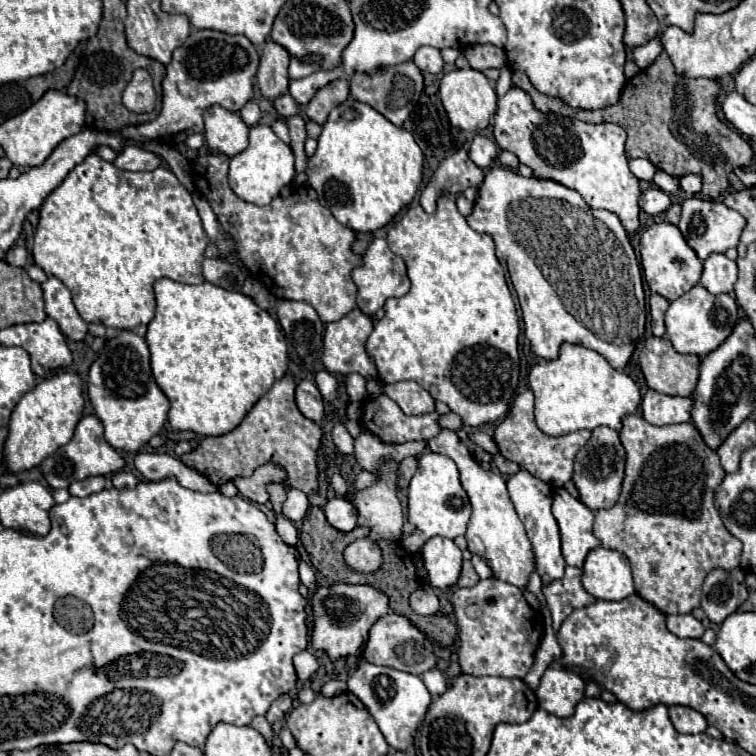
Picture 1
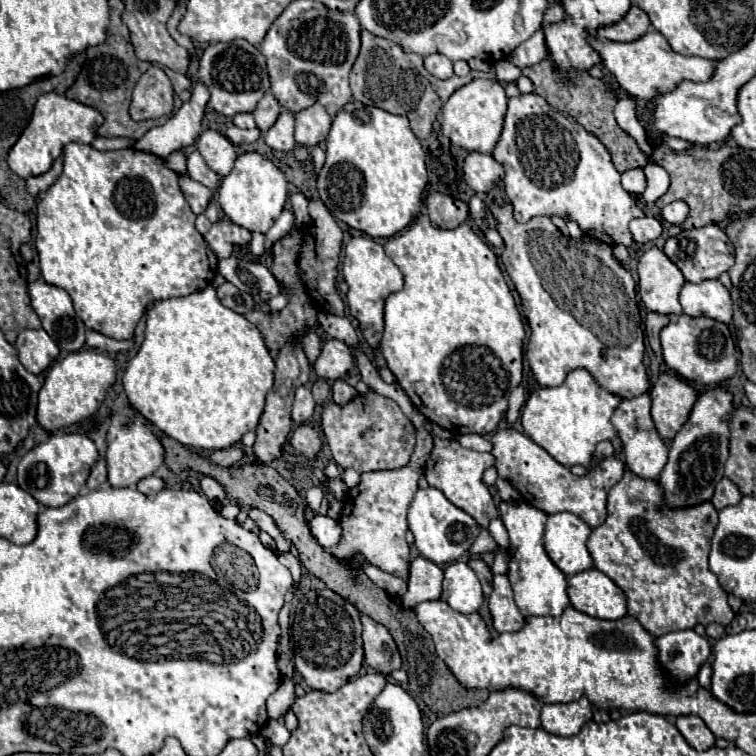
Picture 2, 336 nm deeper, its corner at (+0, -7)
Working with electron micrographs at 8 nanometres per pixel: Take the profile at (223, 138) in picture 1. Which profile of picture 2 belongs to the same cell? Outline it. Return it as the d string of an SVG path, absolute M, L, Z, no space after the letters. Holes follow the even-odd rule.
M206 130L206 132L200 134L200 138L198 138L198 152L202 154L206 164L218 176L226 176L232 170L234 160L236 160L234 146L228 142L228 138L224 138L216 130Z

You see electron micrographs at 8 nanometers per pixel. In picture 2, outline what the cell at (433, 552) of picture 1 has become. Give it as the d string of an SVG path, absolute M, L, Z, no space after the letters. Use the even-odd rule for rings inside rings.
M458 560L444 568L444 590L442 600L448 602L456 612L460 614L472 614L478 612L478 608L484 602L484 592L480 586L480 580L476 578L474 570Z

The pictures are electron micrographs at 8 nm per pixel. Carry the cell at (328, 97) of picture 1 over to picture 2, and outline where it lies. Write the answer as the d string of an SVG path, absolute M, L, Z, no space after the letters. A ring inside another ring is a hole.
M314 104L314 106L298 112L294 118L296 118L294 140L300 146L312 148L312 146L318 146L322 140L326 140L332 118L320 104Z

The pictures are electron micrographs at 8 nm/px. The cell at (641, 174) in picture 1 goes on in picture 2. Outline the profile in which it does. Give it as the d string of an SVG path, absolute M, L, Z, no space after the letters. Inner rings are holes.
M634 168L634 170L626 170L622 174L622 186L630 192L630 194L642 194L646 188L646 176L642 168Z

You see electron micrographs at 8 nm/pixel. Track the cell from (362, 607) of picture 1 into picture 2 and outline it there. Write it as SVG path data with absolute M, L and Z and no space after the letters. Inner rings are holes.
M310 590L296 602L294 622L290 626L294 640L294 668L312 690L336 692L354 678L364 660L360 612L332 590Z

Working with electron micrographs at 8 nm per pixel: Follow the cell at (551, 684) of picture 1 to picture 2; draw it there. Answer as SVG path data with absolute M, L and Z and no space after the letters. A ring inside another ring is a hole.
M580 698L568 704L544 704L542 728L556 736L574 736L580 728L592 720L592 706L588 698Z

